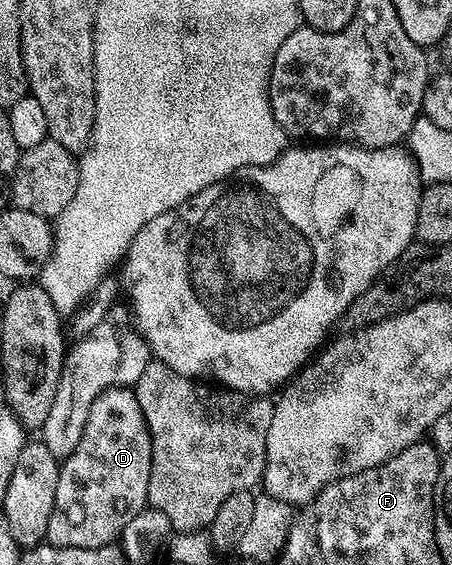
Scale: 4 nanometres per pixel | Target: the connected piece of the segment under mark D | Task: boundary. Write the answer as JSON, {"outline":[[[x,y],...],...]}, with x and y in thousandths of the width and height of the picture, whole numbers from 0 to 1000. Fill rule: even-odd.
{"outline":[[[274,681],[237,685],[199,717],[181,773],[168,798],[133,821],[124,899],[111,915],[102,949],[119,968],[179,968],[208,972],[254,963],[265,945],[296,922],[308,904],[327,890],[327,860],[336,828],[336,779],[327,765],[327,747],[319,743],[314,724],[301,708],[299,690]]]}

